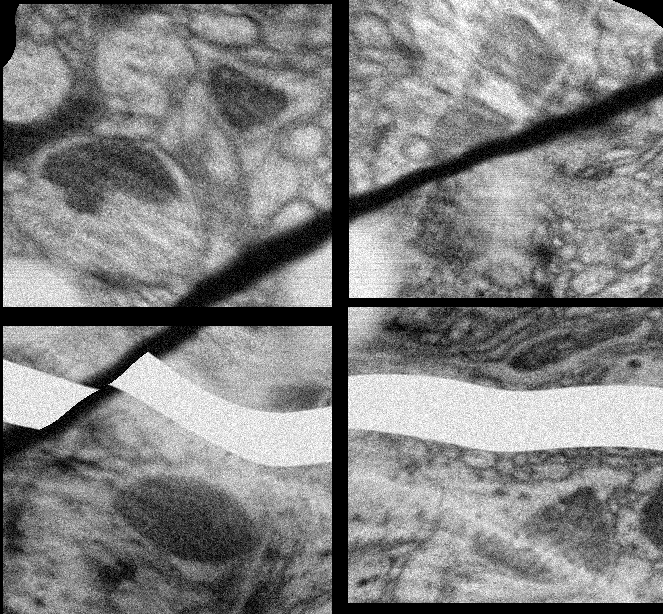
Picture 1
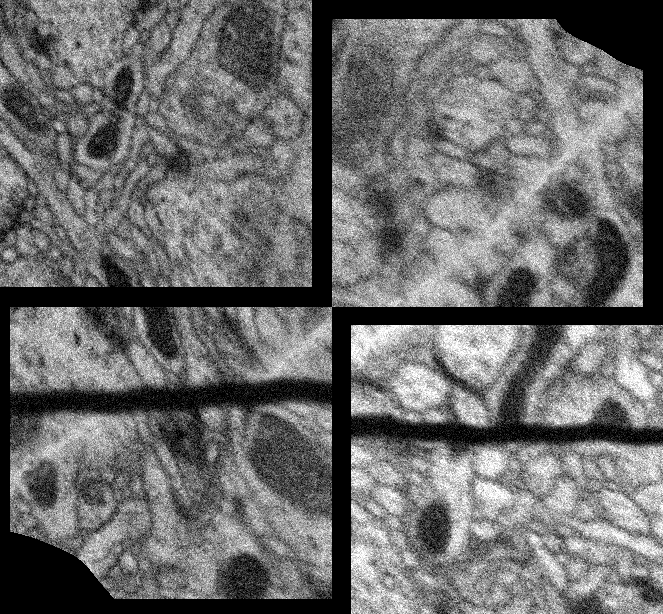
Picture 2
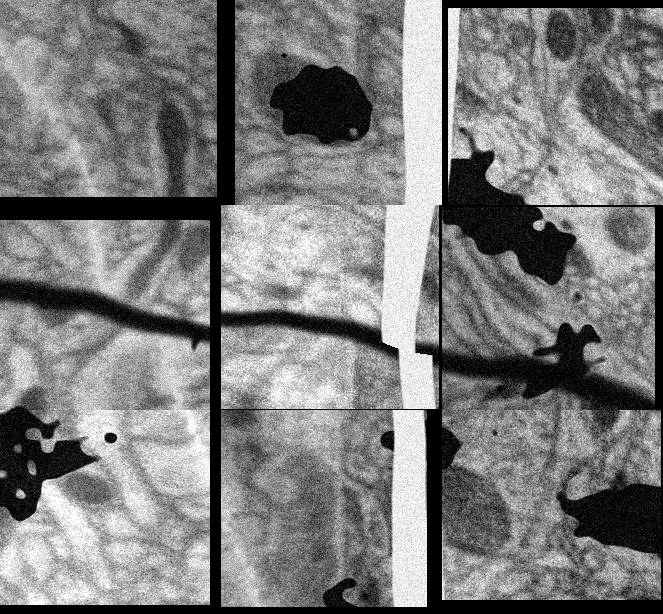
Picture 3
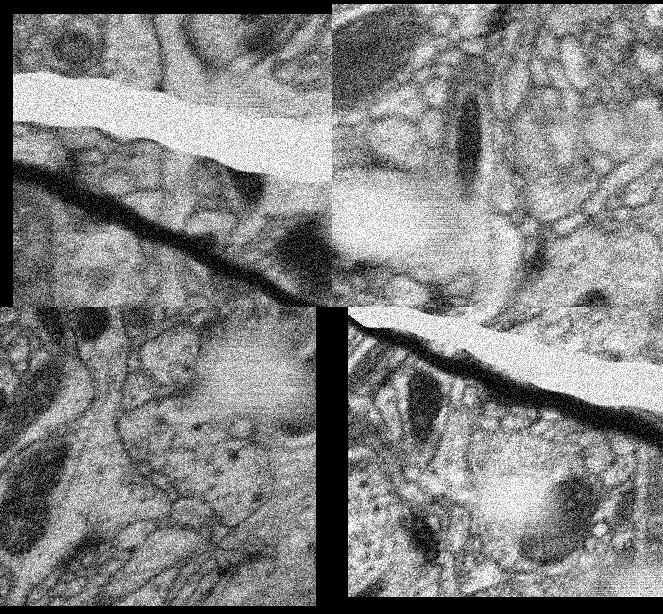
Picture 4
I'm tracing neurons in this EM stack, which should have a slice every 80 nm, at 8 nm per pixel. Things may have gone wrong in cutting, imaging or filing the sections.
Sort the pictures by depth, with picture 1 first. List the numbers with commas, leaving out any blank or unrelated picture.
1, 4, 3, 2

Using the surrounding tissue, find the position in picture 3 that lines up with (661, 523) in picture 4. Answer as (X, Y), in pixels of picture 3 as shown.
(319, 530)

